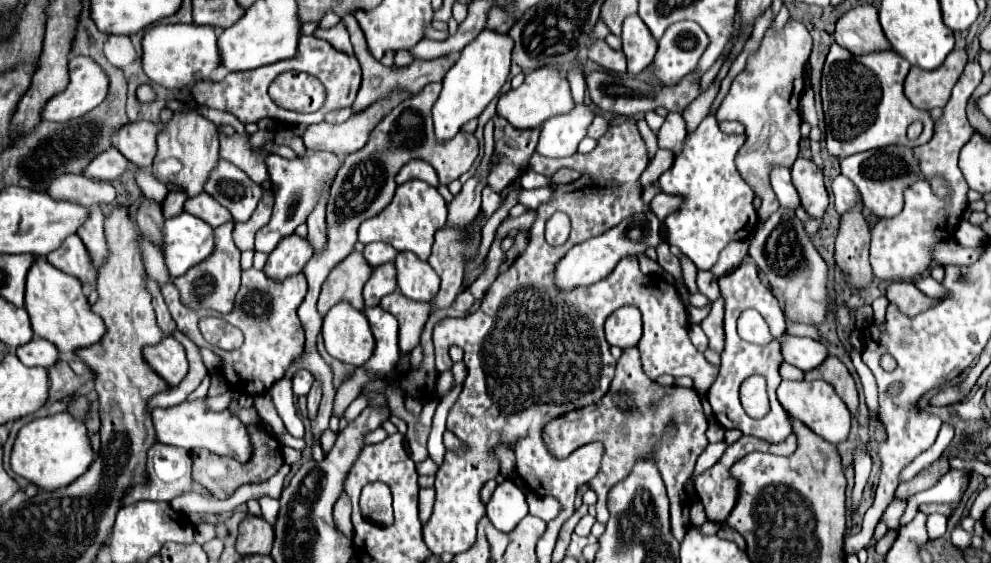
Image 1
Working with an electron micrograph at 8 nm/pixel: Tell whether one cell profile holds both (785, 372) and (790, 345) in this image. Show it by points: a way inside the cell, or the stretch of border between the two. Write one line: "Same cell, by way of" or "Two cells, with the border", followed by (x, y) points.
Two cells, with the border (783, 361), (788, 362), (788, 364), (792, 364), (792, 366), (797, 366), (797, 369), (804, 371)

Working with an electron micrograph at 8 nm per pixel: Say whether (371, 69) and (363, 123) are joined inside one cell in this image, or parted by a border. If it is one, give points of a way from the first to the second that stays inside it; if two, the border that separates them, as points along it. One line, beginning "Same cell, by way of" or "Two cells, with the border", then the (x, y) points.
Two cells, with the border (353, 115), (364, 113), (364, 110), (371, 109), (379, 101), (387, 100), (392, 94), (403, 92), (411, 95)

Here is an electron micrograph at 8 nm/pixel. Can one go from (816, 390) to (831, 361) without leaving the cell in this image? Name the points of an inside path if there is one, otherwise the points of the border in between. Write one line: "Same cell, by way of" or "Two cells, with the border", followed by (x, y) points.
Two cells, with the border (804, 379), (809, 381), (822, 379), (829, 382), (836, 389), (838, 396), (842, 398), (852, 414)

